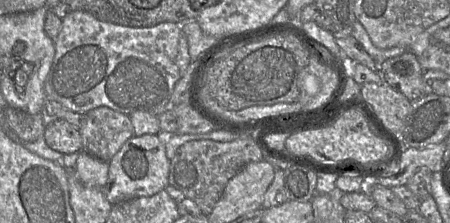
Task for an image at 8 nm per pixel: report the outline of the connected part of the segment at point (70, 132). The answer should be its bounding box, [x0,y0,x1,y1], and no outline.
[44,119,82,154]

